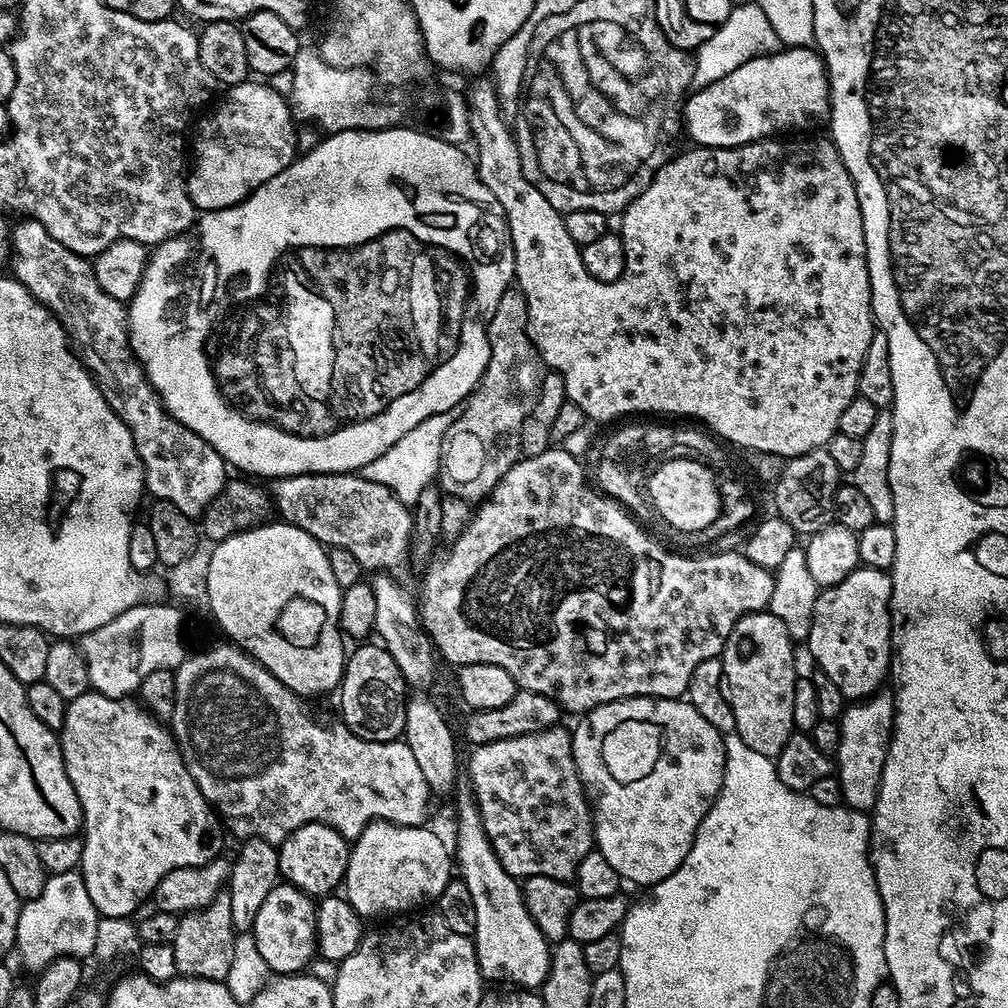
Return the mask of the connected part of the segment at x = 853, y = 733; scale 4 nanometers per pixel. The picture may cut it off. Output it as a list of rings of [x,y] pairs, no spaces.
[[[877,691],[859,702],[849,703],[838,721],[840,745],[834,757],[834,772],[842,786],[844,804],[865,814],[871,813],[876,807],[888,743],[892,740],[892,720],[896,716],[893,693],[884,691]]]

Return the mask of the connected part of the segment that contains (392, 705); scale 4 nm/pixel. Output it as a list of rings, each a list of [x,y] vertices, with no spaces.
[[[361,643],[347,653],[344,677],[340,679],[340,716],[343,727],[363,740],[390,742],[403,737],[406,726],[406,706],[410,699],[406,683],[394,658],[379,643]]]

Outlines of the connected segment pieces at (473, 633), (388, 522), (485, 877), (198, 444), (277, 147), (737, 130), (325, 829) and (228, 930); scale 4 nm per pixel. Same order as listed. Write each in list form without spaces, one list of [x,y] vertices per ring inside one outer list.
[[[550,446],[542,454],[537,456],[524,456],[516,461],[514,466],[510,466],[510,470],[506,470],[506,474],[498,482],[498,486],[487,500],[479,505],[480,508],[475,509],[474,515],[469,519],[468,523],[463,525],[460,537],[452,544],[452,549],[448,552],[448,557],[444,561],[433,559],[427,565],[428,573],[424,576],[424,581],[420,584],[420,598],[418,596],[418,609],[423,627],[428,631],[428,635],[432,638],[435,645],[435,651],[441,657],[445,656],[453,666],[462,664],[489,664],[490,666],[502,666],[502,670],[506,670],[506,674],[510,674],[510,678],[514,678],[517,689],[525,692],[537,692],[538,694],[546,694],[550,699],[556,701],[565,713],[576,712],[575,714],[583,714],[597,708],[600,704],[609,704],[615,700],[625,700],[631,696],[654,696],[657,698],[680,698],[688,691],[688,683],[690,682],[690,674],[694,674],[694,666],[698,666],[698,662],[706,662],[707,660],[715,660],[724,651],[724,645],[728,642],[728,635],[734,630],[734,626],[744,616],[748,616],[752,612],[763,612],[767,609],[770,602],[770,594],[774,594],[774,582],[772,581],[773,573],[762,566],[754,566],[754,562],[750,562],[750,558],[746,558],[743,551],[731,550],[728,553],[712,552],[708,556],[675,556],[672,552],[667,552],[660,544],[655,544],[646,533],[643,532],[641,525],[620,504],[608,496],[601,494],[593,485],[584,481],[584,468],[577,457],[566,454],[566,450],[562,446]]]
[[[351,472],[281,476],[273,479],[271,484],[270,495],[281,521],[295,524],[329,549],[350,551],[364,570],[395,570],[394,568],[409,563],[413,513],[409,505],[402,503],[390,490],[386,490],[386,486],[378,486],[378,482],[370,482],[362,474]]]
[[[466,778],[457,779],[454,789],[456,796],[456,848],[454,844],[454,864],[459,879],[466,882],[470,898],[474,898],[474,918],[476,919],[476,957],[480,974],[485,981],[505,980],[505,985],[520,990],[536,990],[548,977],[548,967],[552,961],[550,942],[538,930],[530,910],[526,910],[524,893],[517,877],[510,875],[498,862],[486,830],[482,826],[482,814],[478,810],[472,784]]]
[[[24,218],[21,221],[21,224],[17,228],[15,225],[10,232],[12,241],[11,275],[20,280],[22,286],[26,286],[26,290],[30,290],[30,294],[34,294],[34,298],[38,298],[38,302],[42,302],[51,310],[57,322],[68,333],[69,341],[74,345],[80,359],[84,361],[85,368],[92,373],[92,379],[95,380],[102,398],[106,398],[110,410],[114,410],[114,414],[118,414],[118,418],[122,418],[122,422],[126,422],[144,467],[144,486],[147,495],[178,506],[178,510],[182,510],[182,514],[187,516],[203,517],[208,507],[215,504],[223,494],[224,486],[230,479],[229,465],[224,463],[218,450],[214,450],[214,446],[210,446],[210,442],[206,442],[198,434],[194,434],[194,430],[182,426],[182,422],[178,422],[165,410],[160,395],[156,393],[154,386],[148,381],[148,376],[144,373],[144,366],[140,363],[136,351],[128,340],[128,314],[125,301],[110,298],[110,294],[106,294],[106,290],[102,290],[102,286],[98,286],[98,278],[92,269],[92,260],[62,246],[62,242],[58,242],[58,238],[51,236],[46,230],[46,226],[42,226],[42,222],[31,218]]]
[[[249,78],[240,84],[231,85],[225,92],[228,93],[225,94],[221,104],[213,103],[199,117],[200,125],[198,120],[194,128],[196,141],[193,144],[191,141],[190,144],[191,155],[193,152],[196,157],[193,160],[191,157],[190,171],[186,176],[188,193],[192,199],[192,205],[201,213],[217,212],[240,204],[256,188],[270,182],[270,178],[274,178],[282,169],[291,166],[298,155],[296,151],[298,124],[294,119],[294,109],[285,96],[276,93],[268,82],[261,82],[256,78]]]
[[[805,46],[803,48],[781,47],[779,52],[771,52],[768,56],[750,58],[750,62],[742,62],[738,70],[730,70],[726,78],[718,78],[718,82],[710,82],[704,88],[696,88],[685,99],[682,105],[682,128],[688,131],[688,136],[692,139],[693,145],[701,148],[737,148],[739,144],[751,144],[754,140],[765,139],[766,134],[784,134],[787,128],[812,128],[815,124],[820,124],[829,119],[832,110],[832,96],[828,92],[828,73],[824,71],[823,59],[815,47]]]
[[[307,824],[298,830],[294,830],[294,834],[290,834],[279,845],[280,856],[280,873],[287,883],[294,885],[298,890],[302,890],[308,896],[319,898],[335,893],[337,889],[344,883],[344,875],[348,872],[348,853],[350,851],[349,841],[345,840],[342,834],[338,834],[338,830],[334,830],[325,824]]]
[[[227,891],[218,893],[204,908],[185,912],[178,922],[178,934],[171,944],[176,971],[180,976],[193,976],[195,980],[223,980],[227,978],[233,961],[235,938],[238,935],[231,924],[230,898]]]

